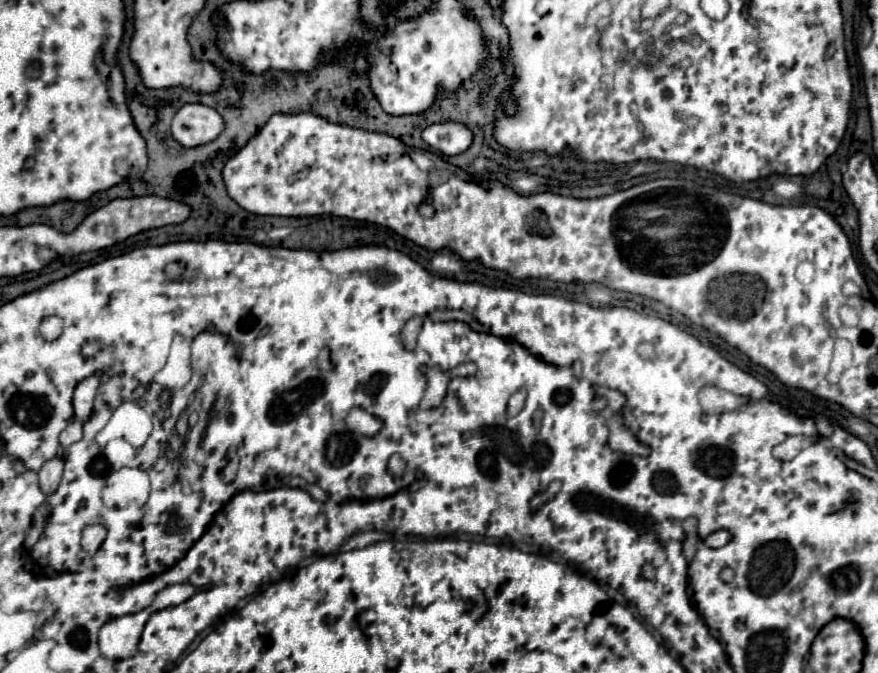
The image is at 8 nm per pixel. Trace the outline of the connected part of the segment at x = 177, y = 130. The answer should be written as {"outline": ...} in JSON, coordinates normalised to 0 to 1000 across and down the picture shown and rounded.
{"outline":[[[211,155],[197,175],[197,205],[211,217],[222,220],[245,208],[254,193],[254,172],[231,155]]]}

